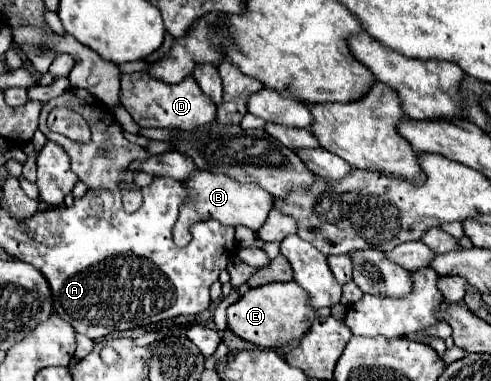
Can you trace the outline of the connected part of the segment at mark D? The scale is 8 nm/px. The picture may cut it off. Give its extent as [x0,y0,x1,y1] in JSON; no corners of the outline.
[120,73,216,129]

